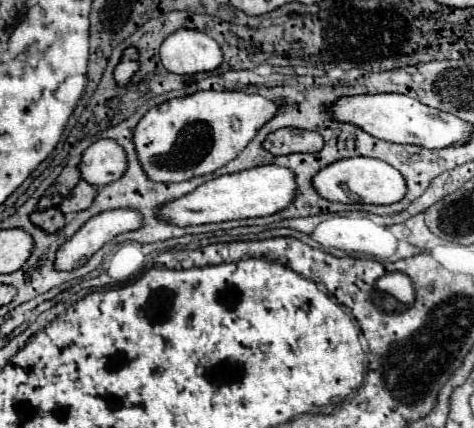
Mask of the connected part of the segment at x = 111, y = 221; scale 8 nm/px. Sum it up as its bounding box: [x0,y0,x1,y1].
[54,209,142,271]

